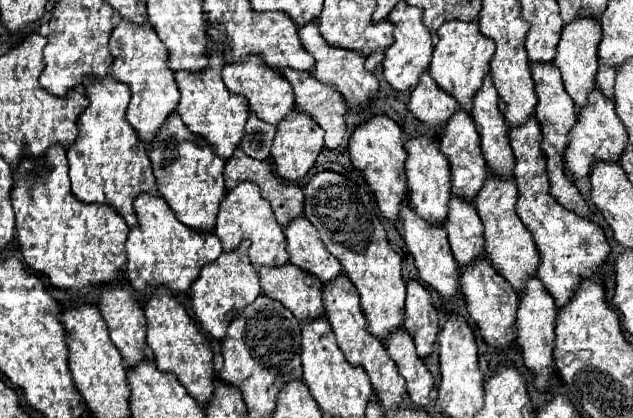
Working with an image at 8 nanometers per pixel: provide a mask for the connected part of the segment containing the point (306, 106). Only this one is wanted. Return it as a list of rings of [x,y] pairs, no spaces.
[[[289,69],[283,71],[295,91],[295,109],[309,113],[325,131],[325,147],[335,149],[345,135],[347,103],[333,83],[319,83],[313,73]]]

